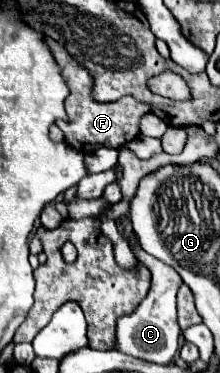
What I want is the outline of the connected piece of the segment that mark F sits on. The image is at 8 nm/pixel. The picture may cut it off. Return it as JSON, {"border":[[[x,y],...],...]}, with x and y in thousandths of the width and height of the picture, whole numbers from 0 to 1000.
{"border":[[[223,110],[223,126],[259,158],[259,169],[277,174],[286,185],[286,206],[323,239],[314,260],[295,265],[295,298],[305,298],[305,324],[295,330],[268,330],[259,324],[259,340],[295,357],[295,378],[305,389],[323,389],[332,399],[350,405],[386,405],[386,410],[414,410],[423,394],[514,394],[514,399],[541,399],[559,383],[577,378],[605,378],[623,362],[632,362],[632,319],[650,308],[668,308],[686,298],[686,287],[595,255],[577,260],[550,260],[514,276],[450,276],[423,265],[414,255],[414,196],[359,174],[305,137],[295,126],[268,115],[268,110]]]}

